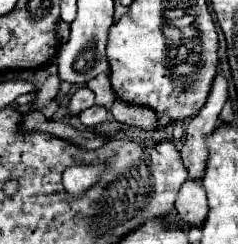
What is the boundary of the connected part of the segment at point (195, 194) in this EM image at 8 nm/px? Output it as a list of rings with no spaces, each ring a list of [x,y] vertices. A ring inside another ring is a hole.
[[[186,179],[176,197],[176,211],[188,225],[200,225],[206,219],[206,191],[200,179]]]

